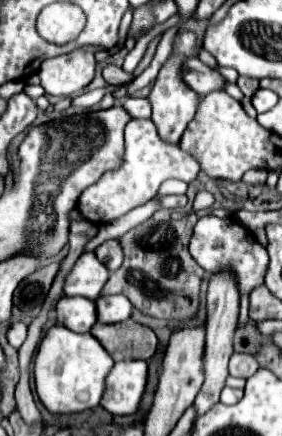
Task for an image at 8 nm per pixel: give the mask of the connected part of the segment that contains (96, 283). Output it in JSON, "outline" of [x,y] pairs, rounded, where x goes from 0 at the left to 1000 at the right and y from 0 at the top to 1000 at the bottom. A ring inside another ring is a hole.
{"outline":[[[298,576],[234,635],[227,677],[284,677],[333,690],[383,644],[383,631],[390,622],[340,594],[340,585]]]}

